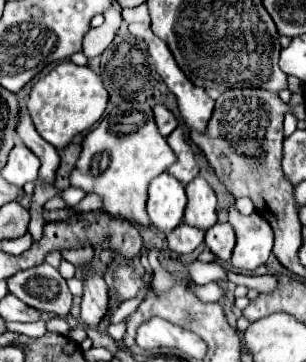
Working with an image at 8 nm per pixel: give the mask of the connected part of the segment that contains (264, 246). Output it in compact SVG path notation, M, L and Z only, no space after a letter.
M231 197L227 217L237 237L231 265L239 271L255 271L271 255L271 249L273 249L271 225L259 213L253 213L247 217L241 215L235 209L235 197Z

